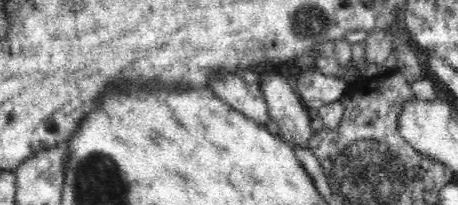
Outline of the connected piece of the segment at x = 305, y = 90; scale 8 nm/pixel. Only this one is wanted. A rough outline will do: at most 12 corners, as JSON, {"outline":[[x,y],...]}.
{"outline":[[301,73],[297,91],[311,111],[337,101],[349,85],[324,73]]}

